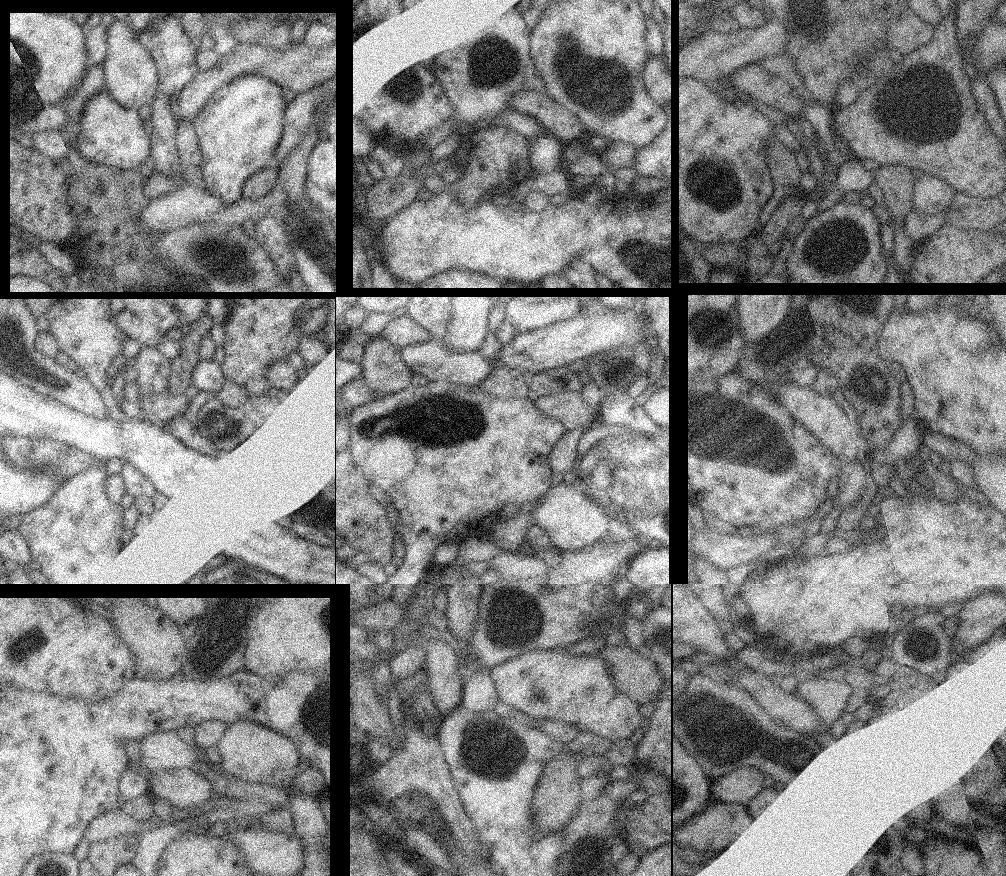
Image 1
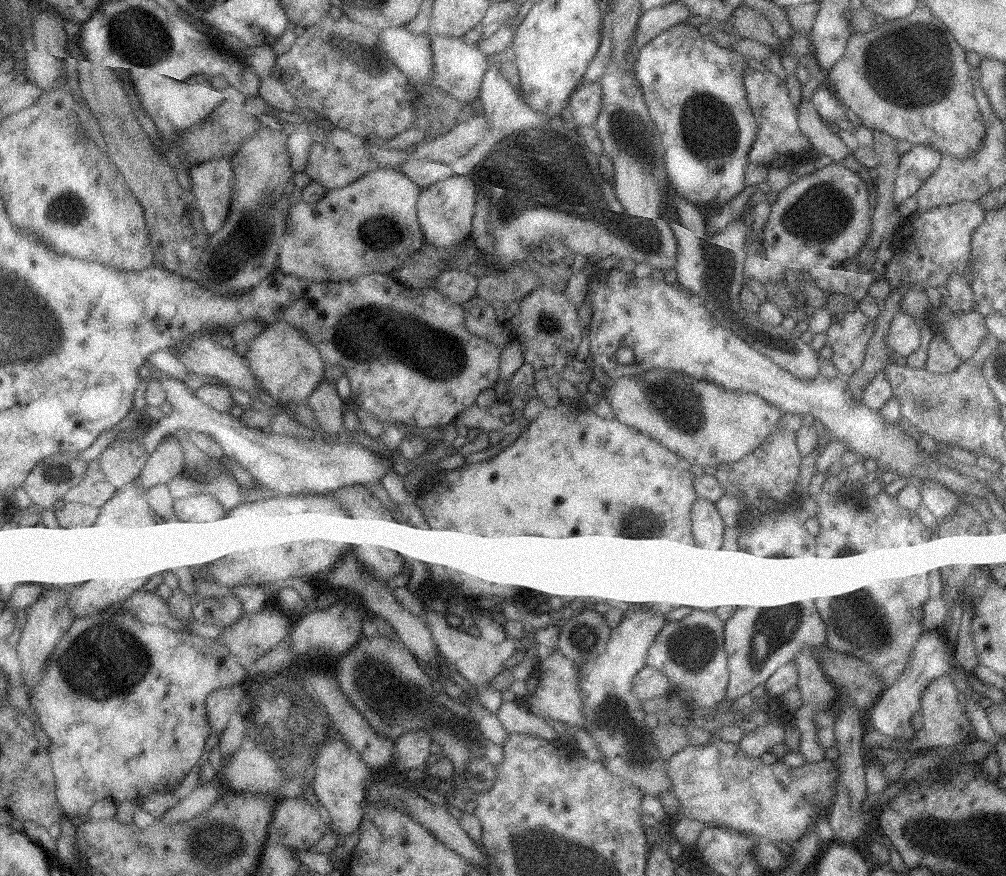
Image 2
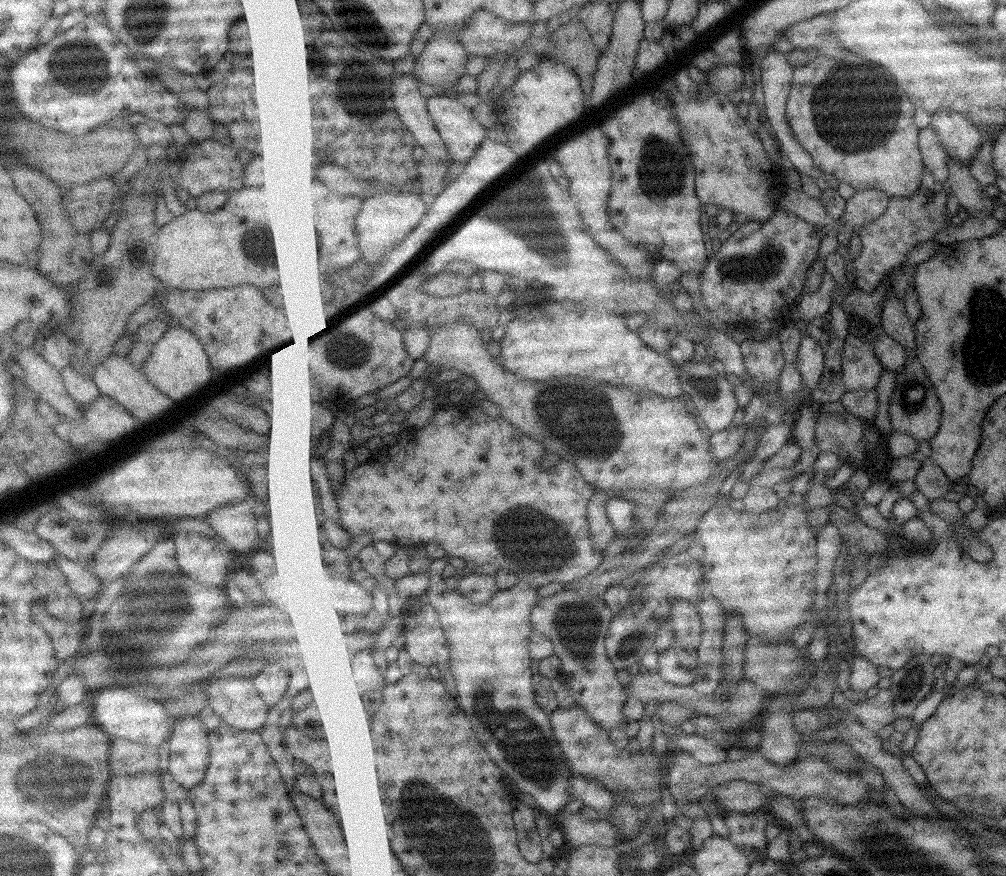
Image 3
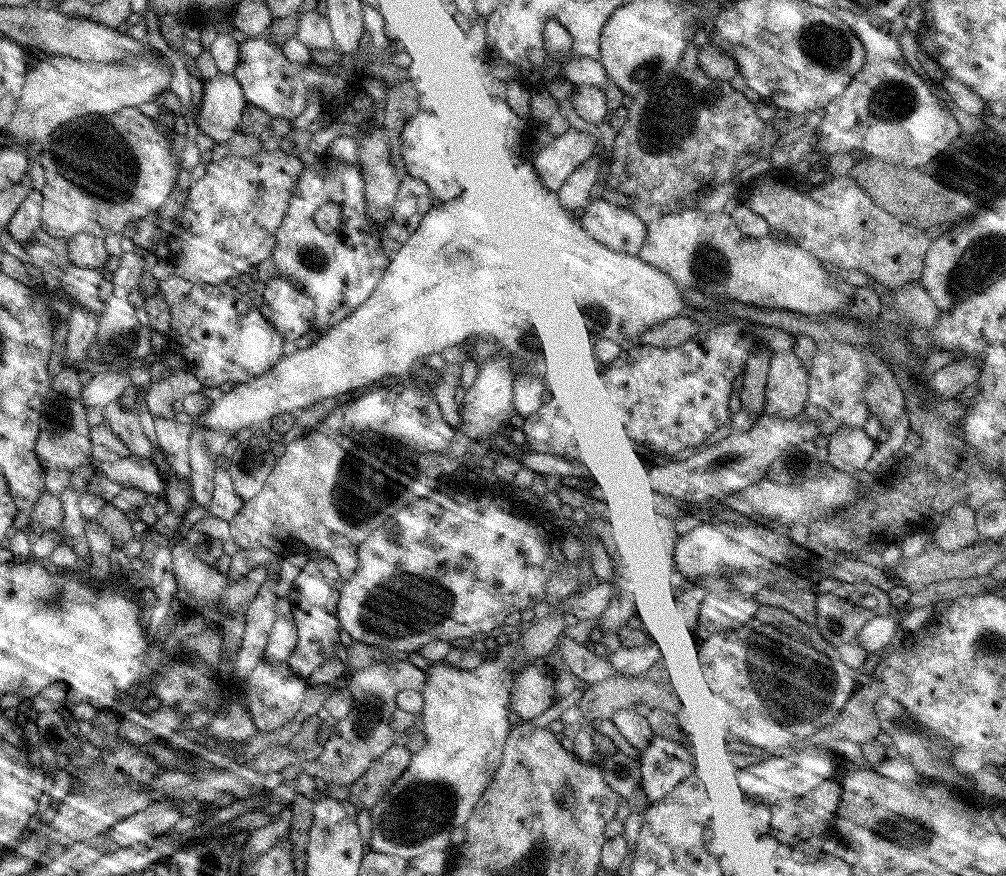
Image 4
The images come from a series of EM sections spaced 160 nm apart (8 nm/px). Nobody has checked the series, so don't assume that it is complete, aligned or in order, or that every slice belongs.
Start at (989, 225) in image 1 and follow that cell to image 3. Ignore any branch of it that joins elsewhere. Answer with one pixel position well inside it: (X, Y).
(885, 243)

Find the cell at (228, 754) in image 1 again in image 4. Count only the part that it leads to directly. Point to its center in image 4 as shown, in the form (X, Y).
(785, 386)

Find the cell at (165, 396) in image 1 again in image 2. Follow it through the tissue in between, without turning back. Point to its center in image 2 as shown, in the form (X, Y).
(962, 409)

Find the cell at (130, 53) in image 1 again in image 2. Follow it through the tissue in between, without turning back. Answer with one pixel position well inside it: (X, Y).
(458, 7)

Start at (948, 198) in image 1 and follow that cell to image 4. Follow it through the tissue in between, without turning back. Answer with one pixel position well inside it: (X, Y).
(85, 251)

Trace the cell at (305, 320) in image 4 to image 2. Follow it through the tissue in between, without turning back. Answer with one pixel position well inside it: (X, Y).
(695, 89)

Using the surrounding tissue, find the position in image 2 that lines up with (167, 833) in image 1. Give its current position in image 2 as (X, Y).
(185, 434)

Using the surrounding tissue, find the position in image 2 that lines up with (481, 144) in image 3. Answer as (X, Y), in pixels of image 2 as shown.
(491, 92)

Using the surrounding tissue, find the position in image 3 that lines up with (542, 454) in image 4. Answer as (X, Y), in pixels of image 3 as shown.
(398, 381)

